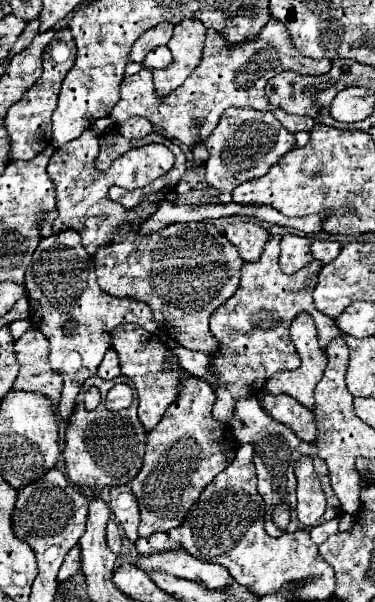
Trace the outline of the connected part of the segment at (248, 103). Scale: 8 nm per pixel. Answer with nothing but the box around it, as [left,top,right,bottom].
[110,19,332,147]

